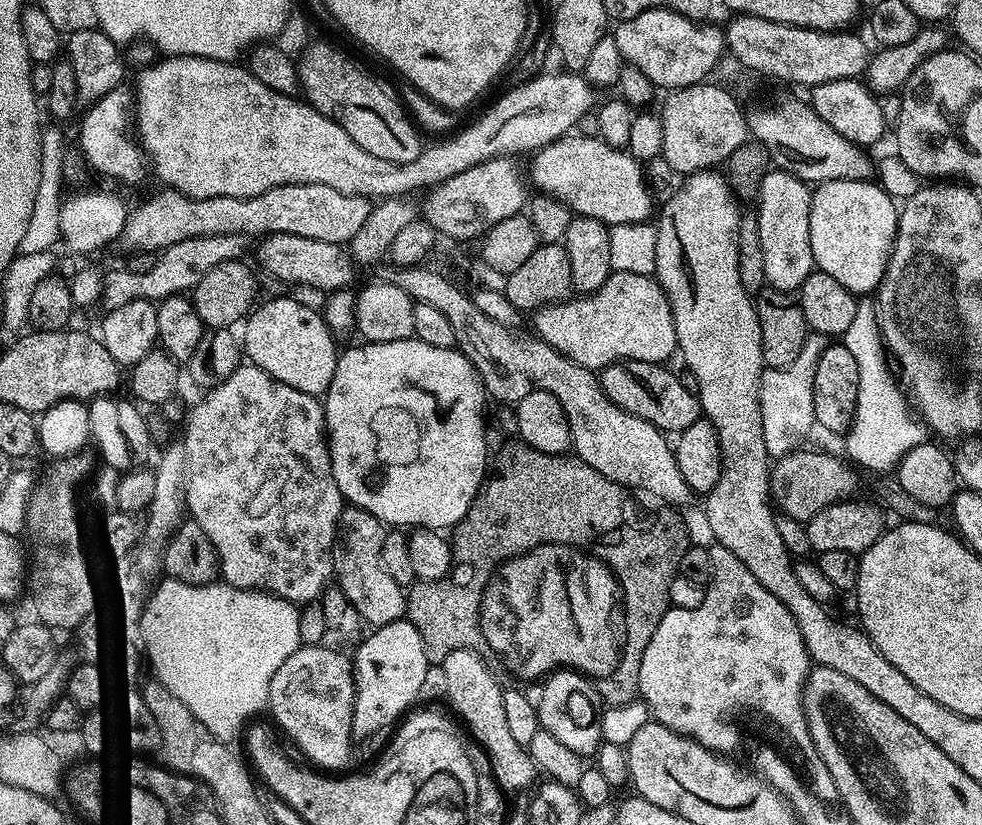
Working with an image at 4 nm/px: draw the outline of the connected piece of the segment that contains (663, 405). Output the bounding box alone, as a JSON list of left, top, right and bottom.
[599,360,701,434]

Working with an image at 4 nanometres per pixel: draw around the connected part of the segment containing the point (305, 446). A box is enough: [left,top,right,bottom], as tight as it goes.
[182,362,346,602]

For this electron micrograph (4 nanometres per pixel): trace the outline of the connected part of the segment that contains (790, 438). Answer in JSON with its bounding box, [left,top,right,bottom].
[760,334,830,458]

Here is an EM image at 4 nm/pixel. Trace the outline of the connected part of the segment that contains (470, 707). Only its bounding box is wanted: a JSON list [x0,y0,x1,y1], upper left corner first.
[442,648,538,794]

